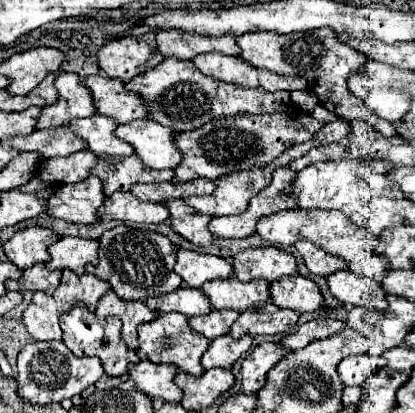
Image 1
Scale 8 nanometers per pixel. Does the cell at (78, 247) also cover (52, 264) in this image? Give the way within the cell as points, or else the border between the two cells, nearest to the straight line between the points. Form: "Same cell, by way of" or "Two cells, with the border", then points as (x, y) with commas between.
Same cell, by way of (68, 260)

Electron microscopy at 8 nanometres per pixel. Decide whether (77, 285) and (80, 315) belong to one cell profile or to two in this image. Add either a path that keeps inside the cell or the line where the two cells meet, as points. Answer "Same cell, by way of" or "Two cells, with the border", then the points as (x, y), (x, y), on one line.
Two cells, with the border (63, 341), (63, 331), (61, 331), (59, 323), (62, 314), (71, 310), (78, 302), (83, 302), (88, 307), (88, 310), (94, 313)

